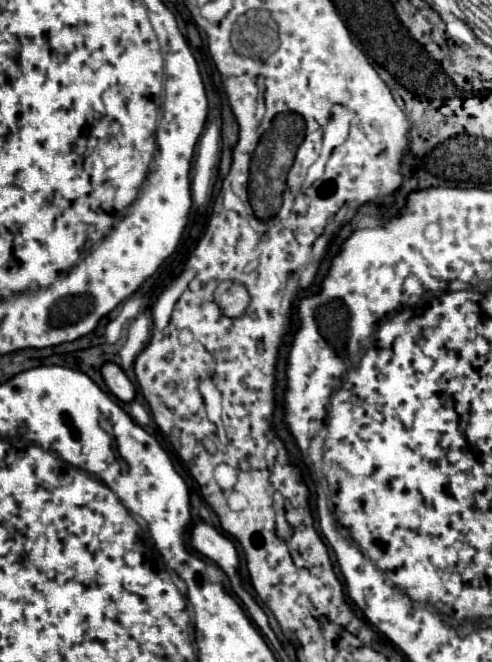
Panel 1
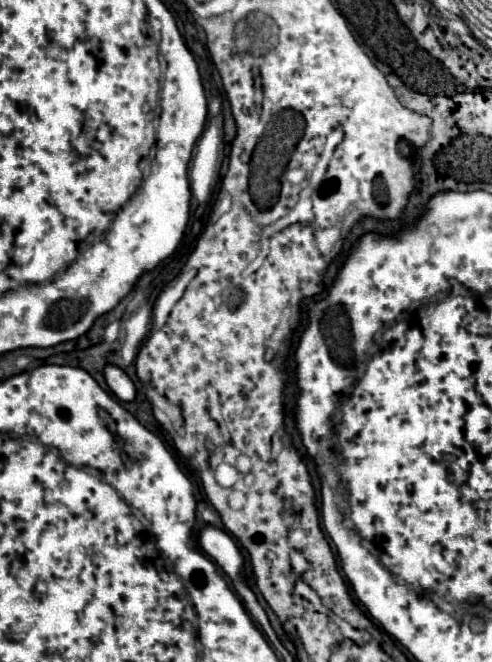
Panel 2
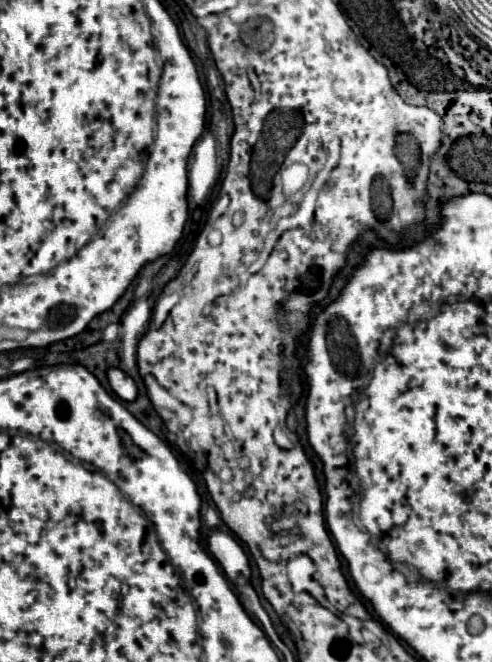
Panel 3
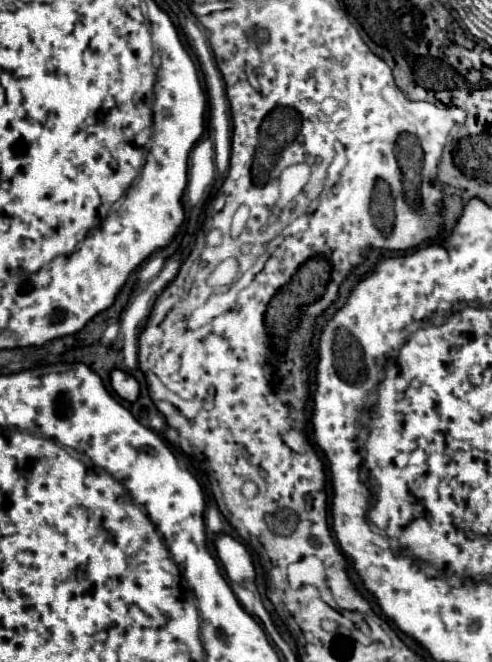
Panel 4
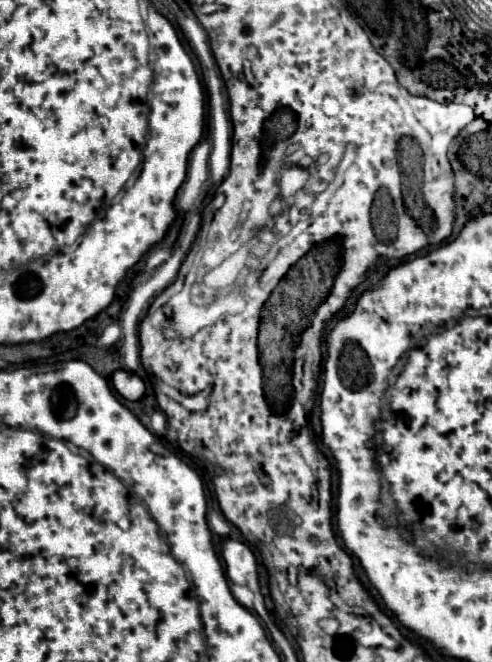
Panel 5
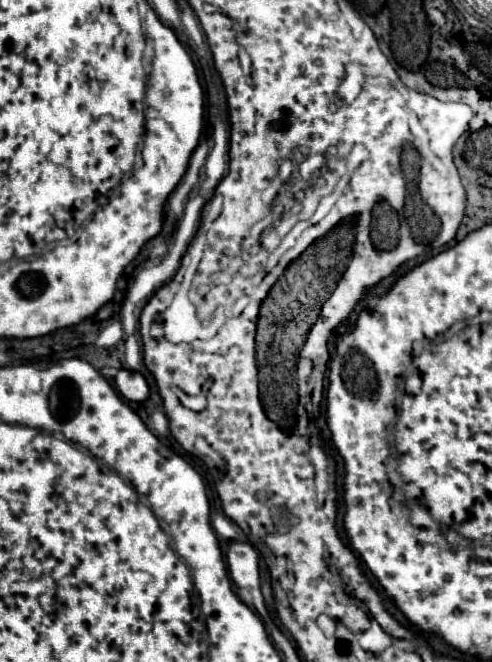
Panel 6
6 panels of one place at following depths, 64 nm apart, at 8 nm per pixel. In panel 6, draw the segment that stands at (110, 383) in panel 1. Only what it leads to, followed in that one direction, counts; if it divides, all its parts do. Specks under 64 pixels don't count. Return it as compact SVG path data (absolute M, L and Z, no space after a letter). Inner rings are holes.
M120 370L118 374L116 374L116 388L118 388L118 392L124 396L124 398L128 398L128 400L132 400L132 402L144 402L146 398L148 398L148 394L150 394L150 388L148 388L148 382L146 382L146 378L140 374L140 372L132 372L132 370Z

